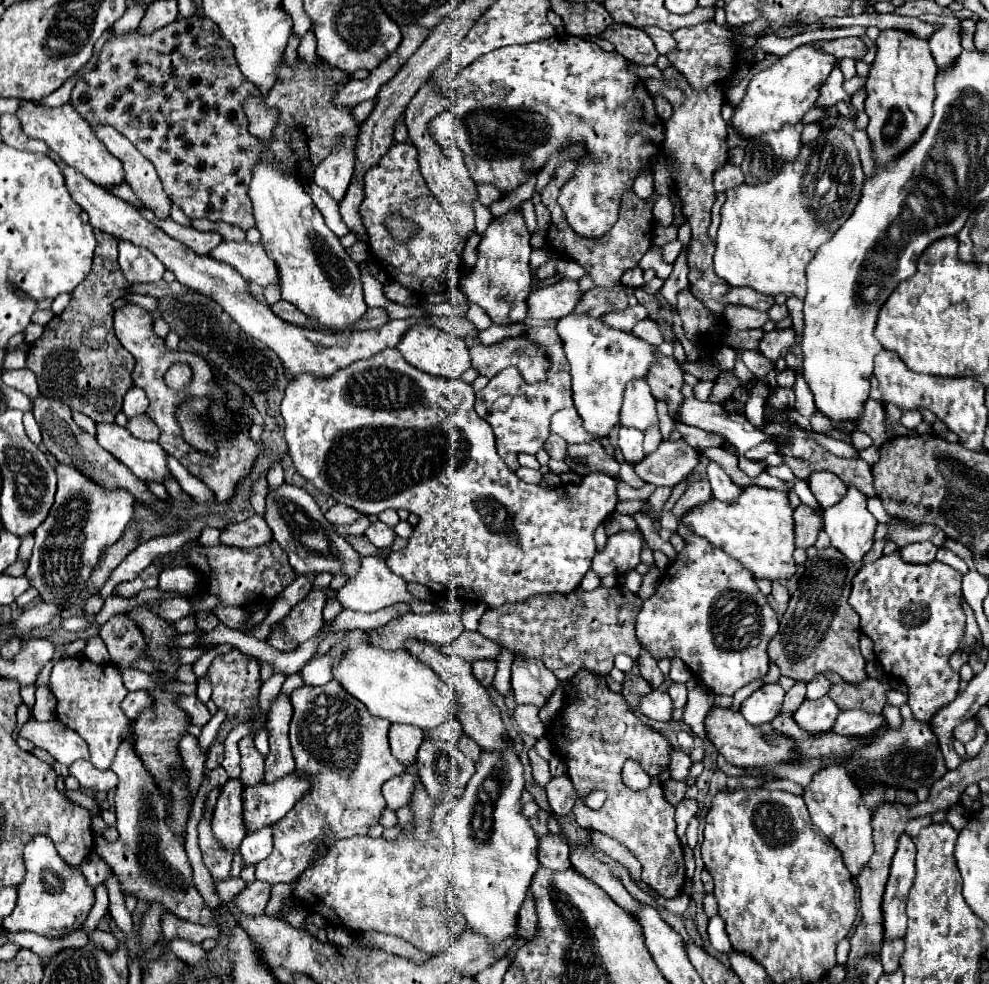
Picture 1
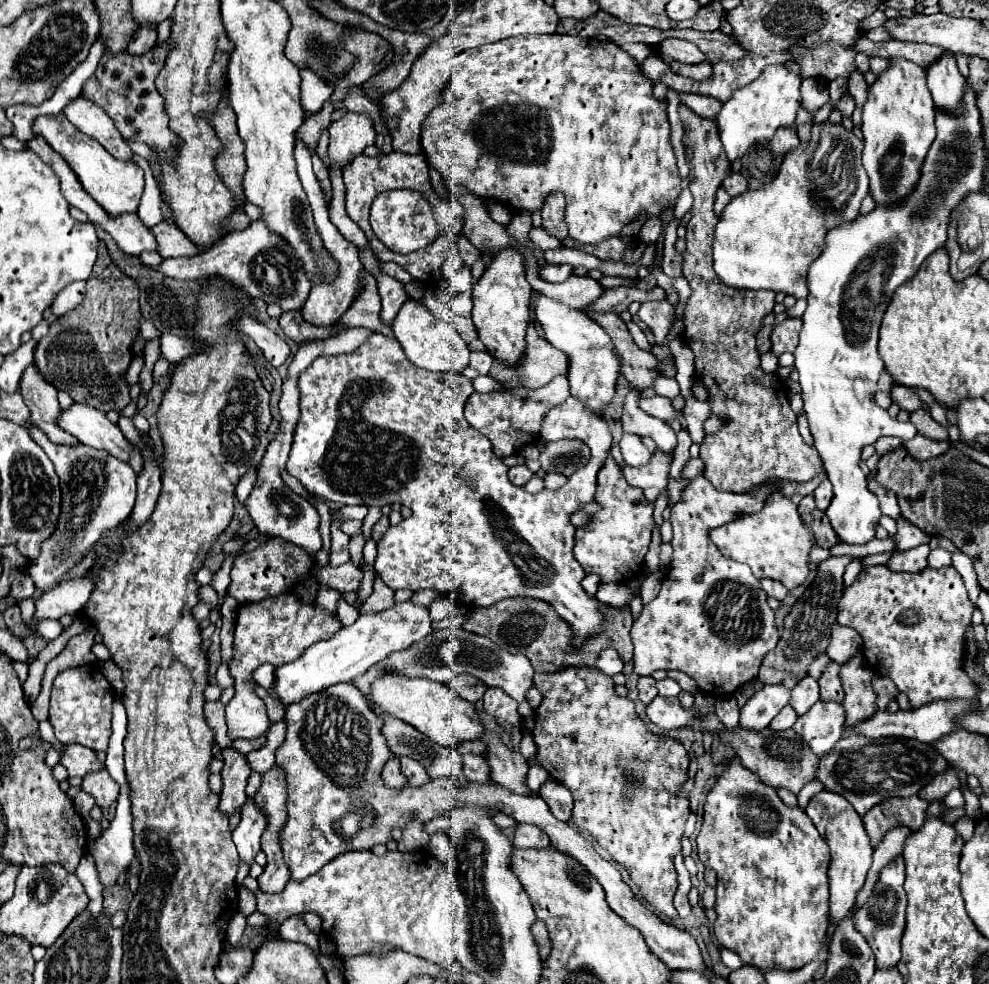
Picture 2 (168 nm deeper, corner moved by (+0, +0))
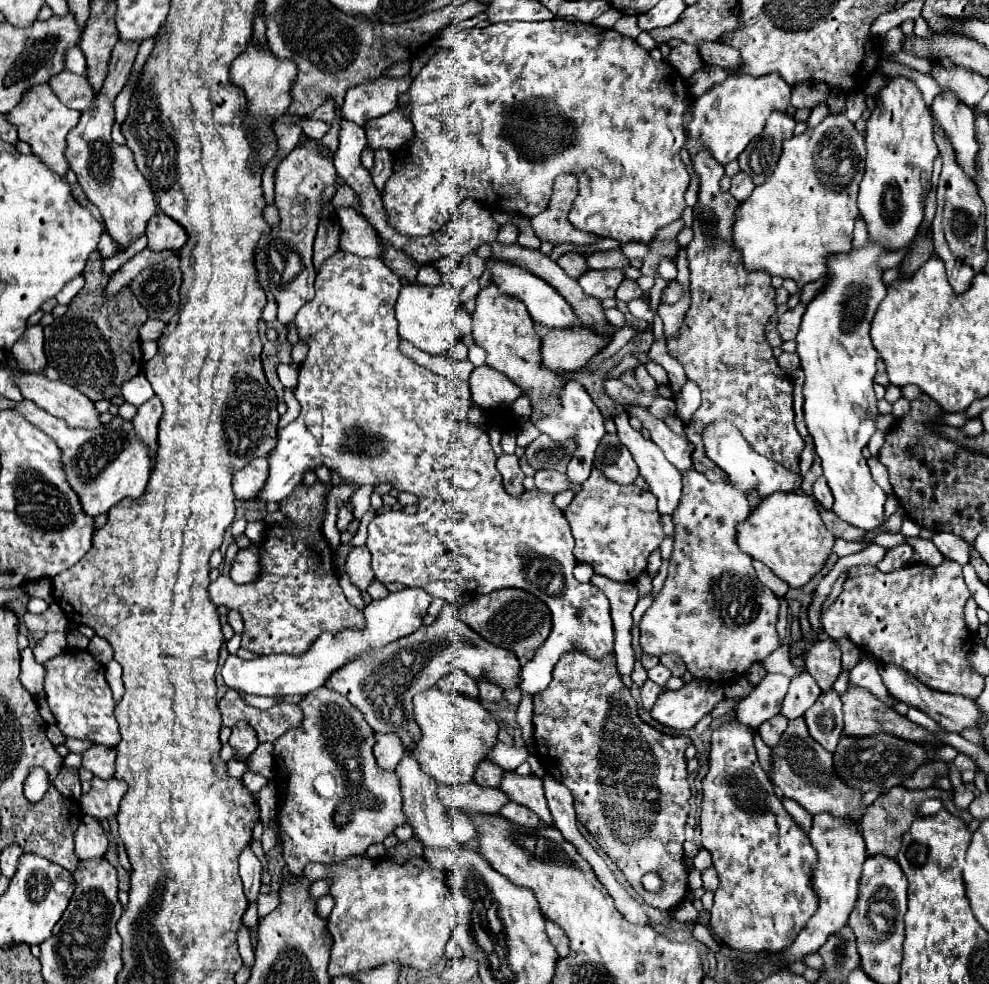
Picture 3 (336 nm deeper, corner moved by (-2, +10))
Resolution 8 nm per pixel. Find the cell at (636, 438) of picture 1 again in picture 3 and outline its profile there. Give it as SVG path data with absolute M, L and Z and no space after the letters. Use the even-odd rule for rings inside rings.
M625 412L615 416L613 420L617 424L617 436L619 436L621 444L627 446L627 450L633 454L633 458L641 470L641 476L649 484L649 492L653 492L657 496L659 514L673 514L673 510L677 508L679 498L681 498L681 472L663 456L663 452L661 452L661 448L657 448L657 444L653 444L649 438L645 438L639 430L635 430L629 424L629 416Z

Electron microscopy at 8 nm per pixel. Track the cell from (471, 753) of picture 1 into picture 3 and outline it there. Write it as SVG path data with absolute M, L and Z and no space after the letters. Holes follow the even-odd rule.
M481 760L477 764L473 780L481 786L499 786L501 784L501 772L503 772L503 768L499 768L495 762Z

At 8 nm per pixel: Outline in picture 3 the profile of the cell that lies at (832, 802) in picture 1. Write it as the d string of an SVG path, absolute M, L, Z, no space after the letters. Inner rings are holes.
M829 812L817 814L817 816L813 816L813 826L809 830L809 838L811 838L813 848L819 854L819 864L813 872L813 890L819 896L819 910L811 916L809 924L805 926L805 932L801 932L801 936L797 936L797 940L793 942L793 948L789 948L789 952L785 952L785 956L779 956L783 960L787 960L789 964L795 960L803 960L805 954L817 952L817 948L821 944L825 944L825 940L833 932L839 932L839 928L843 928L847 924L853 904L857 900L857 892L859 892L861 866L867 858L865 840L863 840L857 824L853 824L853 820L841 820L837 816L831 816Z

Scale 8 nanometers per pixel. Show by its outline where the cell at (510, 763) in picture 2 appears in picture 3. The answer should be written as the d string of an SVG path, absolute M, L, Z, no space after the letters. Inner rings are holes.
M505 770L501 790L507 792L507 796L511 800L515 800L515 802L531 808L533 812L537 812L541 816L543 824L549 824L549 826L553 824L553 818L551 818L549 808L547 808L547 800L543 796L543 782L535 774L517 776L517 772Z

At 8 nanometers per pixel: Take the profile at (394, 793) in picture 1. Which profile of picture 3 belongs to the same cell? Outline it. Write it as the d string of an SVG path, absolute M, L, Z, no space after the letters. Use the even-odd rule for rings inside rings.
M375 734L373 754L377 758L377 766L379 768L393 772L395 766L399 764L399 760L401 760L401 756L405 754L405 746L401 744L401 740L397 740L397 736Z

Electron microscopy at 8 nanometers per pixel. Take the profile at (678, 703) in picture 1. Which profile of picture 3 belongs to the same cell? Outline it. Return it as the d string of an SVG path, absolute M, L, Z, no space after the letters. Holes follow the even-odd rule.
M659 664L659 666L655 666L655 668L649 670L649 678L651 678L653 682L657 682L661 688L665 688L667 682L669 682L669 678L671 678L671 672L669 672L663 664Z

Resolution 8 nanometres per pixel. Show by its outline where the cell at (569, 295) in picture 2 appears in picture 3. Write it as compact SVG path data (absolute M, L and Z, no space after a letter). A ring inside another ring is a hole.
M587 270L579 276L579 284L585 294L605 300L615 296L615 290L623 278L621 270Z

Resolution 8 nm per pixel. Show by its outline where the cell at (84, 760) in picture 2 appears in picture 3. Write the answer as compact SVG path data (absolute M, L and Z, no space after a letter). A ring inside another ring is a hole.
M93 744L83 752L83 768L91 770L95 776L107 780L115 774L115 748Z

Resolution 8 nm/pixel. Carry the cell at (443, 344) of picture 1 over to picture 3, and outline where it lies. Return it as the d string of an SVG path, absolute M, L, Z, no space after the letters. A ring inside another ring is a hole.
M407 284L401 288L397 304L395 304L399 334L401 334L401 338L409 340L413 346L417 346L419 350L423 350L427 354L445 356L451 350L451 346L459 340L459 332L453 326L449 314L443 312L441 306L437 306L435 302L429 302L429 298L449 298L449 294L445 292L445 286L413 286L413 284Z

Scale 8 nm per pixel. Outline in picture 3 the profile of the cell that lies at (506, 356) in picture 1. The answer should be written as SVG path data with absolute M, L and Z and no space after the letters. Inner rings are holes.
M589 328L551 330L541 342L541 368L551 372L567 372L583 368L591 356L607 346L609 340L601 340Z

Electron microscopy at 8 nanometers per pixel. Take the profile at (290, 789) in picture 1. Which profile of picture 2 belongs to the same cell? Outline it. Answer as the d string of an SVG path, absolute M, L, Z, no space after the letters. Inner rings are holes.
M249 798L241 808L241 822L233 830L233 842L237 846L239 860L245 864L253 864L257 852L261 850L261 834L267 828L267 818L255 808L253 800Z

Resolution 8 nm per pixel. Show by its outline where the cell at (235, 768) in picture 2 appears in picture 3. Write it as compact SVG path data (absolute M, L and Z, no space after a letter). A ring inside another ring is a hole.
M237 722L237 724L233 726L229 744L231 744L233 750L235 750L235 760L247 760L247 758L255 752L259 740L257 740L253 728L249 728L249 724Z

